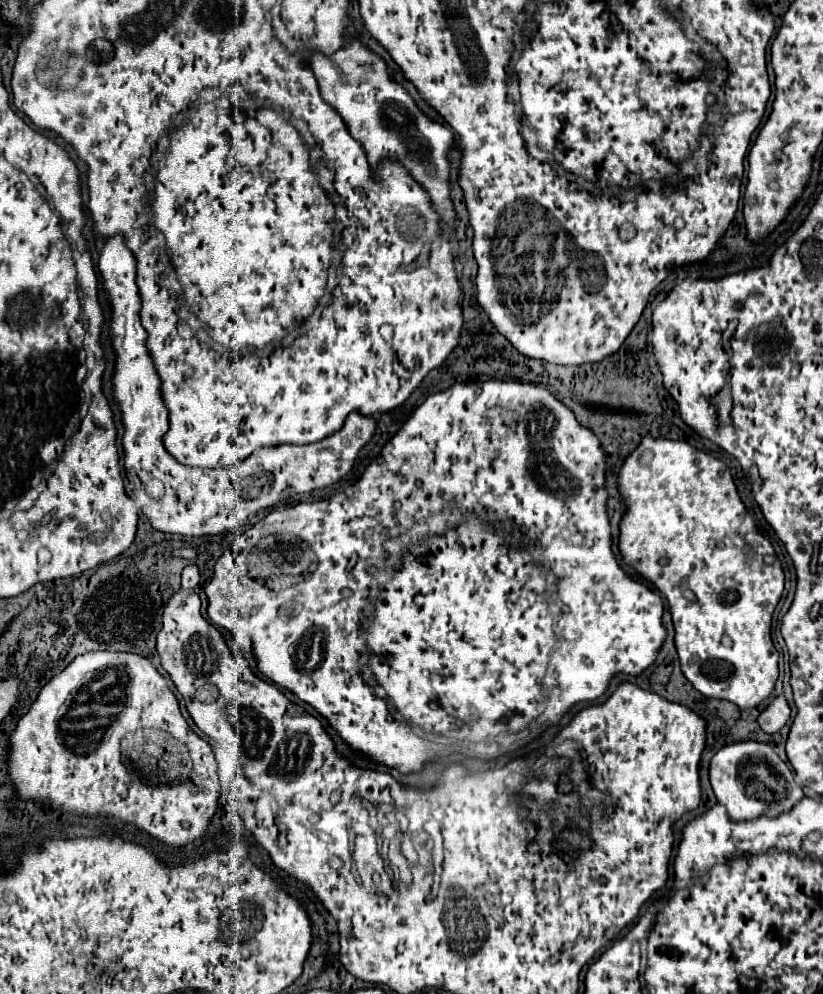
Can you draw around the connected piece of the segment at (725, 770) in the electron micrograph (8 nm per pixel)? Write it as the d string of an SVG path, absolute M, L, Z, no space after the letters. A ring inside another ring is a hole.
M747 740L723 746L711 758L709 776L717 802L727 808L727 816L733 822L749 822L759 816L777 818L803 798L803 790L795 784L791 768L765 742Z

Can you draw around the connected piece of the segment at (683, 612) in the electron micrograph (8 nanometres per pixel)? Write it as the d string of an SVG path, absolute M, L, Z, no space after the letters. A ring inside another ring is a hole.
M645 436L641 440L641 444L625 458L619 474L617 474L617 488L619 488L619 494L621 494L621 500L625 504L625 514L619 522L619 552L621 552L621 558L627 566L631 566L635 572L639 572L645 580L649 580L669 602L669 610L671 610L671 618L673 618L673 628L675 628L675 648L677 648L677 654L679 654L679 664L681 664L681 672L685 674L685 678L693 684L695 690L699 690L703 696L709 696L709 698L723 698L723 700L729 700L733 704L737 704L741 710L747 710L747 708L757 708L763 700L767 700L775 688L775 682L779 678L779 652L775 650L773 646L773 640L771 640L771 618L773 618L773 610L777 608L777 602L783 594L783 570L781 570L781 564L765 564L763 556L771 556L773 554L773 546L767 538L763 538L759 532L757 532L757 526L753 522L753 518L747 514L739 494L737 494L737 488L735 488L735 482L729 474L729 468L705 454L705 452L699 452L697 448L689 446L689 443L685 440L671 440L666 438L651 438L651 436ZM643 450L651 450L653 452L653 460L647 464L647 466L641 466L639 464L639 456Z

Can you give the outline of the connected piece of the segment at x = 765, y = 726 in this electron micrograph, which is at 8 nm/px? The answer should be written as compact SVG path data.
M777 696L777 698L761 712L761 716L757 718L757 722L759 722L759 726L761 726L763 732L775 734L775 732L779 732L779 730L787 724L789 716L791 716L791 708L789 708L787 700L785 700L783 696Z

